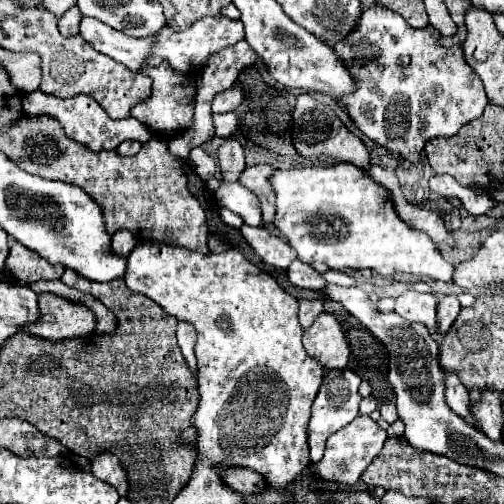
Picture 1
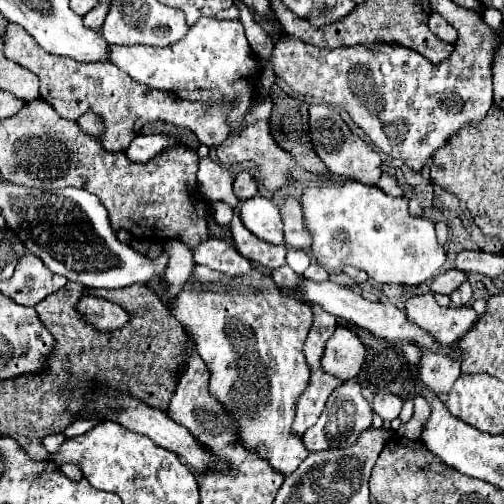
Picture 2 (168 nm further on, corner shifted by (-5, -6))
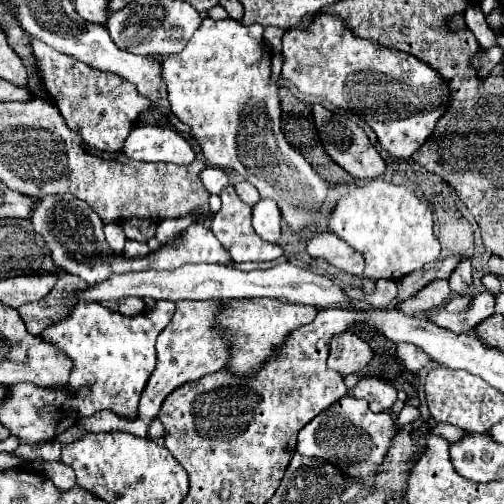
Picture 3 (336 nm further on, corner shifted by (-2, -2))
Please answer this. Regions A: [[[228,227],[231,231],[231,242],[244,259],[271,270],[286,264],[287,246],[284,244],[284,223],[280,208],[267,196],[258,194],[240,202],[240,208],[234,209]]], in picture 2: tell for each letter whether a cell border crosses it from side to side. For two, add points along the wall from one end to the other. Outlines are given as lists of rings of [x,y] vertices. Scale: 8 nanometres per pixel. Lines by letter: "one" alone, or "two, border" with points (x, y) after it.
A: two, border (240, 208), (239, 217), (242, 224), (248, 230), (258, 238), (272, 244), (284, 244)

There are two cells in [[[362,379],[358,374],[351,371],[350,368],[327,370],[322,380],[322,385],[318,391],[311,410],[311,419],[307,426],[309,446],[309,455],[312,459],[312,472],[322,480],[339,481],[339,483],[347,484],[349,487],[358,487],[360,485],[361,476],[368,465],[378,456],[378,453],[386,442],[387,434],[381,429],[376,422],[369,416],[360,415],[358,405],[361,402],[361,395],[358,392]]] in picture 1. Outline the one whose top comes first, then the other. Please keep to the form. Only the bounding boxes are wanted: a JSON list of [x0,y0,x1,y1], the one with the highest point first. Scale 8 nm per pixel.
[[307,368,362,463],[312,415,387,487]]

